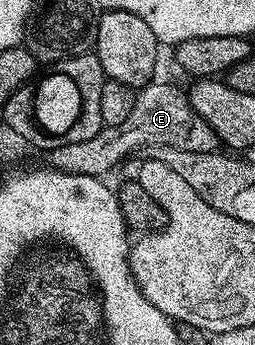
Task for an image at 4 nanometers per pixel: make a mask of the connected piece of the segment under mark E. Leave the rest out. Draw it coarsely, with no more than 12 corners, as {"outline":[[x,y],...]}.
{"outline":[[153,81],[121,125],[49,152],[49,166],[101,178],[156,145],[220,142],[182,87]]}

